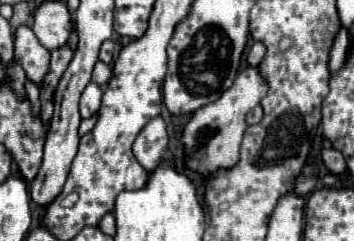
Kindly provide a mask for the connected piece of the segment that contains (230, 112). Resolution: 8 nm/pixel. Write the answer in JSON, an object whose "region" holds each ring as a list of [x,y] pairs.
{"region":[[[248,66],[242,70],[234,84],[216,100],[206,104],[204,108],[196,110],[192,120],[186,124],[184,134],[182,134],[182,144],[184,144],[184,160],[186,166],[192,170],[200,170],[204,176],[212,176],[220,168],[232,168],[238,162],[238,148],[246,130],[246,114],[260,104],[260,100],[266,96],[268,86],[266,80],[262,78],[260,70],[256,66]]]}

